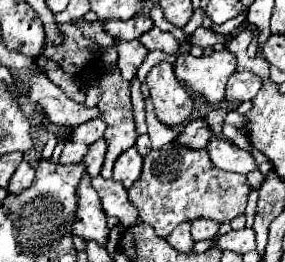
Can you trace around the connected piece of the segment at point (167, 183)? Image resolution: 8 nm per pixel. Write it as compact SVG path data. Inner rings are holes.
M176 141L164 145L162 149L152 149L144 157L142 175L128 191L128 199L138 209L140 219L154 227L156 235L162 239L166 239L176 225L184 221L200 217L218 223L232 221L244 213L248 195L250 187L246 183L246 175L214 167L208 159L206 147L202 151L190 151L190 147L176 147Z

